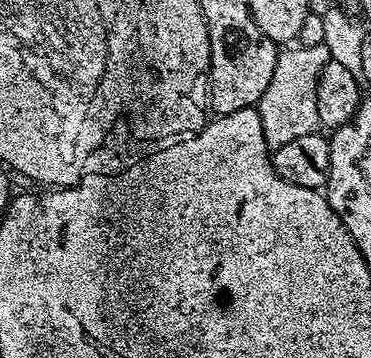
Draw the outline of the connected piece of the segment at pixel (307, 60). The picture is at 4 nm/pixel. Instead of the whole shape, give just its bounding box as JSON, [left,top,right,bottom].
[255,42,330,147]

